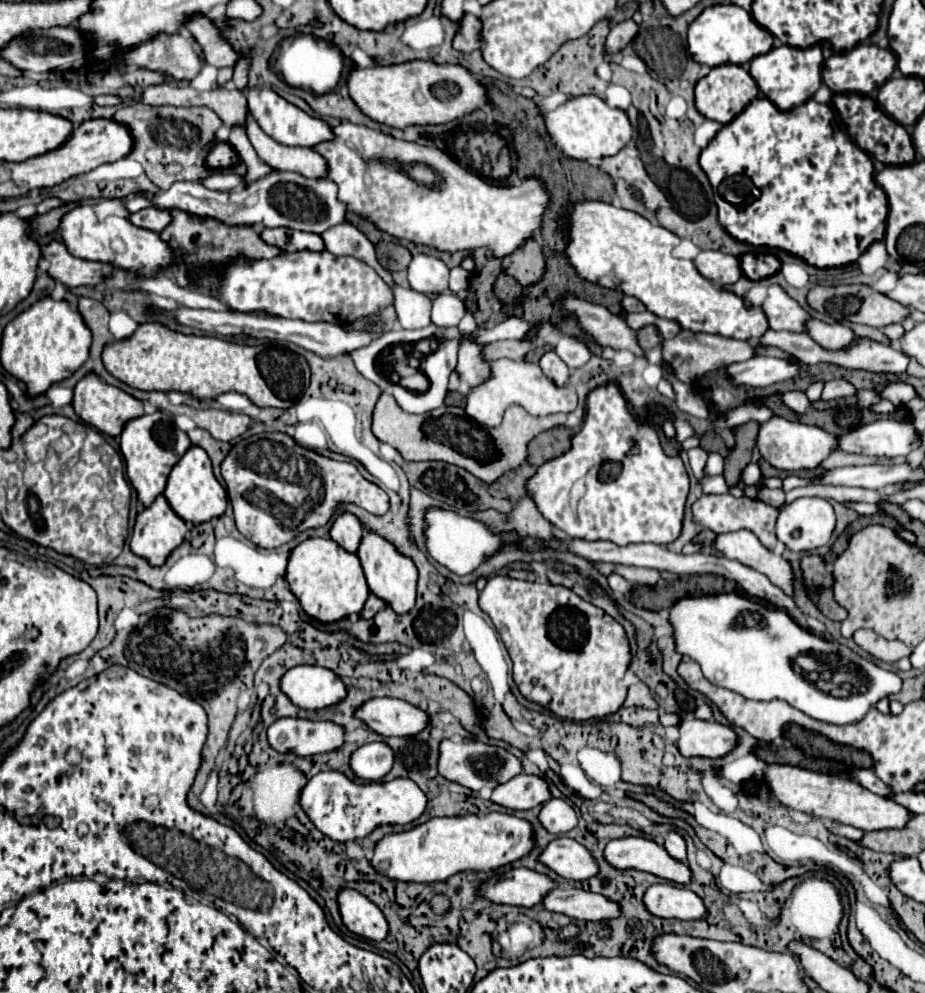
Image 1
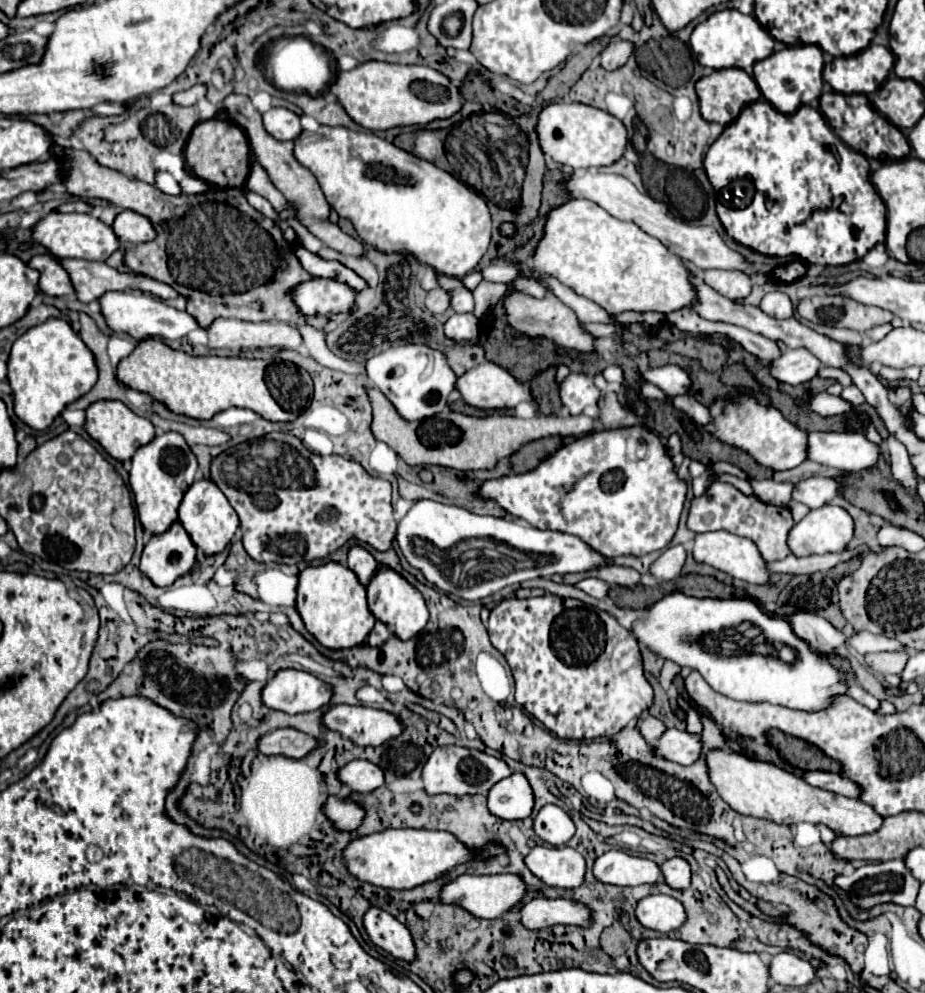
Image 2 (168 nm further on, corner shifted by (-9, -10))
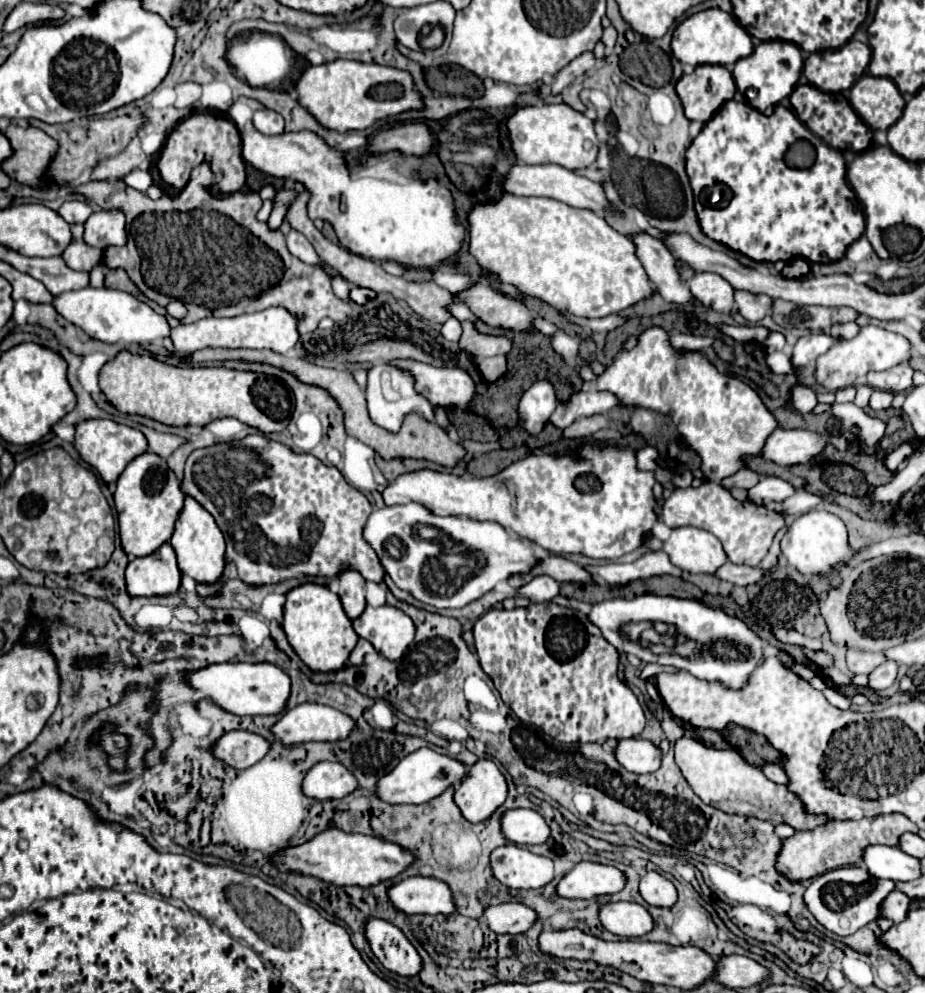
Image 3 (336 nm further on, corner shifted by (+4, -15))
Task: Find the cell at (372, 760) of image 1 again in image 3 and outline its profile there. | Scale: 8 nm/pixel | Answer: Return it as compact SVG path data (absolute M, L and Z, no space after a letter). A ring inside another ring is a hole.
M322 761L306 773L302 789L314 799L342 799L356 791L356 777L342 763Z

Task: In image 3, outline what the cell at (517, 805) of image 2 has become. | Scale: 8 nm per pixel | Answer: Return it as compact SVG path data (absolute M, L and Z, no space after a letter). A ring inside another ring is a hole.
M478 759L454 793L454 801L470 823L490 819L492 813L504 805L508 785L504 773L492 759Z

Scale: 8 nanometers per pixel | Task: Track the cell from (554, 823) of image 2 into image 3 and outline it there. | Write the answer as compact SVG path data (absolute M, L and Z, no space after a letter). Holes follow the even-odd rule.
M514 809L504 813L502 833L516 845L542 845L550 839L550 825L534 809Z

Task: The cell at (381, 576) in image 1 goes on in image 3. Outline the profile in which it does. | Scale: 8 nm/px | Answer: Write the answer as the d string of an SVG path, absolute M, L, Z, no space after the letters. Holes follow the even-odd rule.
M366 605L362 615L354 619L354 631L392 661L400 659L414 639L412 619L394 605Z

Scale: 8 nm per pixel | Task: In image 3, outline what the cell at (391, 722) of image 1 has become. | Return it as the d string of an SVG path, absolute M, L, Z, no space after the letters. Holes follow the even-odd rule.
M302 703L288 709L272 731L286 747L290 747L306 741L336 743L348 739L354 729L356 723L346 713L320 703Z

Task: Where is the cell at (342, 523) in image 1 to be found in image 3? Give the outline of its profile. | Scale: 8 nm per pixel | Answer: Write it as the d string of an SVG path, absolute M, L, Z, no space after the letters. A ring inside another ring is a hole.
M342 571L340 573L340 601L350 619L356 619L366 607L366 581L358 571Z

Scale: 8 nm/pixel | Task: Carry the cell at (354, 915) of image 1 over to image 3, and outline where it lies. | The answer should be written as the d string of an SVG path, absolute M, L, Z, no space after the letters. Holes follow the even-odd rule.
M370 917L364 925L364 931L372 953L388 971L412 977L422 969L418 951L396 925Z

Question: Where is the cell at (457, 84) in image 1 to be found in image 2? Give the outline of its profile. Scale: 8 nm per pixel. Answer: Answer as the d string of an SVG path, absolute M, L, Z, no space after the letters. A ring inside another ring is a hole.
M369 60L353 70L339 72L329 86L345 112L367 130L389 130L395 126L427 124L437 118L449 118L461 108L459 88L447 76L429 66L401 66Z

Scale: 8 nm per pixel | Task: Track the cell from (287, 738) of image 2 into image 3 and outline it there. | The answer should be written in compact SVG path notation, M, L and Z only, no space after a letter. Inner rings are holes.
M230 731L222 735L214 745L214 755L236 769L246 769L258 763L268 751L270 741L250 731Z

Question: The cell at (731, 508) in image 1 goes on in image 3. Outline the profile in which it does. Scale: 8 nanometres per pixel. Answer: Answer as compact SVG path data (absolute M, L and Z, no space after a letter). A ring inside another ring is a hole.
M704 481L700 487L674 489L674 493L664 501L662 521L670 527L698 527L714 533L728 555L728 559L736 565L752 565L756 567L764 555L768 553L776 531L784 525L784 515L778 511L770 511L752 501L736 501L726 487L716 481Z

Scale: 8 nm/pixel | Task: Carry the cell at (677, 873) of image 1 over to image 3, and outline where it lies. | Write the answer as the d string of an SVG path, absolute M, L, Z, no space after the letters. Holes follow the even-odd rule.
M594 861L578 863L558 883L558 895L568 899L592 899L598 895L614 895L626 885L626 875L614 865Z

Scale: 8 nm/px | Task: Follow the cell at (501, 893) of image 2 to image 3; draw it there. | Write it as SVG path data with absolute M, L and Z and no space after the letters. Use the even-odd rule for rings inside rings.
M408 877L402 883L392 885L388 895L390 895L390 901L394 903L394 907L404 911L406 915L454 915L454 913L458 913L458 907L454 903L448 883L444 883L436 877Z

